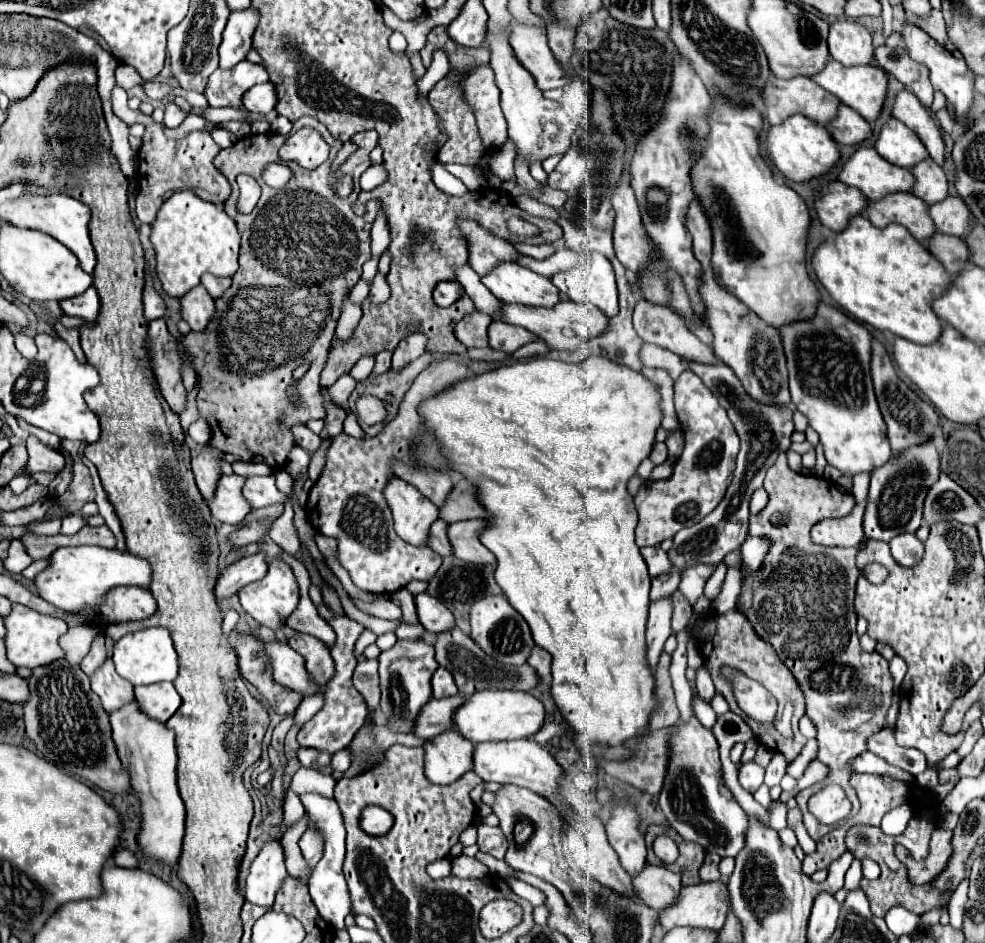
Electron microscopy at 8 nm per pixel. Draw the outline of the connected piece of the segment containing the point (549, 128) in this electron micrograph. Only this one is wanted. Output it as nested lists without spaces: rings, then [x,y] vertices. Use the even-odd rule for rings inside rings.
[[[506,26],[502,34],[486,34],[486,44],[492,52],[490,68],[494,70],[494,82],[500,88],[500,104],[508,122],[508,136],[518,146],[518,156],[526,156],[528,162],[546,160],[552,154],[564,154],[570,146],[570,138],[576,132],[576,124],[568,118],[558,102],[548,100],[536,88],[532,74],[514,58],[514,50],[508,46],[512,26]]]

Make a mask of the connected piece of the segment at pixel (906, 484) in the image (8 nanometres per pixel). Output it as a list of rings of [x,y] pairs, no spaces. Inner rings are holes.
[[[932,442],[914,446],[902,454],[902,458],[890,458],[884,466],[872,472],[868,504],[864,512],[866,538],[890,542],[894,536],[904,532],[916,532],[922,524],[922,506],[926,490],[938,480],[940,456]]]

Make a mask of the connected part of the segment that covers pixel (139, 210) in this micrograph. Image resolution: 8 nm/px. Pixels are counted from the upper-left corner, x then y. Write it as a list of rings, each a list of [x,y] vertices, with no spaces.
[[[114,86],[112,90],[112,110],[114,114],[124,120],[128,126],[142,122],[146,124],[146,134],[142,138],[142,148],[138,150],[138,172],[140,172],[140,194],[136,198],[136,216],[142,224],[152,224],[162,202],[170,198],[178,190],[192,190],[206,202],[224,204],[230,196],[230,184],[228,180],[214,168],[212,160],[220,152],[220,146],[212,140],[210,132],[198,130],[190,132],[182,140],[170,140],[164,136],[164,124],[152,122],[150,116],[144,116],[142,112],[132,112],[126,104],[126,92],[120,86]]]

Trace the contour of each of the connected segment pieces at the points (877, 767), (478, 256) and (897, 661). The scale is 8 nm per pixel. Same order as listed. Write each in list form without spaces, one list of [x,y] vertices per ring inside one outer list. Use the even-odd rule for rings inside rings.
[[[862,752],[862,754],[858,754],[856,758],[852,758],[852,760],[848,762],[848,770],[850,770],[852,774],[854,774],[854,772],[892,774],[894,778],[900,778],[900,780],[910,780],[910,778],[914,778],[912,774],[902,772],[902,770],[898,770],[898,768],[890,766],[886,760],[878,758],[878,756],[876,756],[876,754],[872,754],[872,752]]]
[[[462,220],[462,232],[468,240],[468,252],[470,252],[470,266],[482,276],[486,276],[490,270],[494,270],[502,262],[518,262],[520,252],[506,240],[490,234],[476,222]]]
[[[894,656],[894,658],[890,660],[890,672],[892,672],[894,684],[896,684],[896,688],[898,688],[898,686],[902,684],[904,674],[906,674],[906,662],[904,662],[900,656]]]

